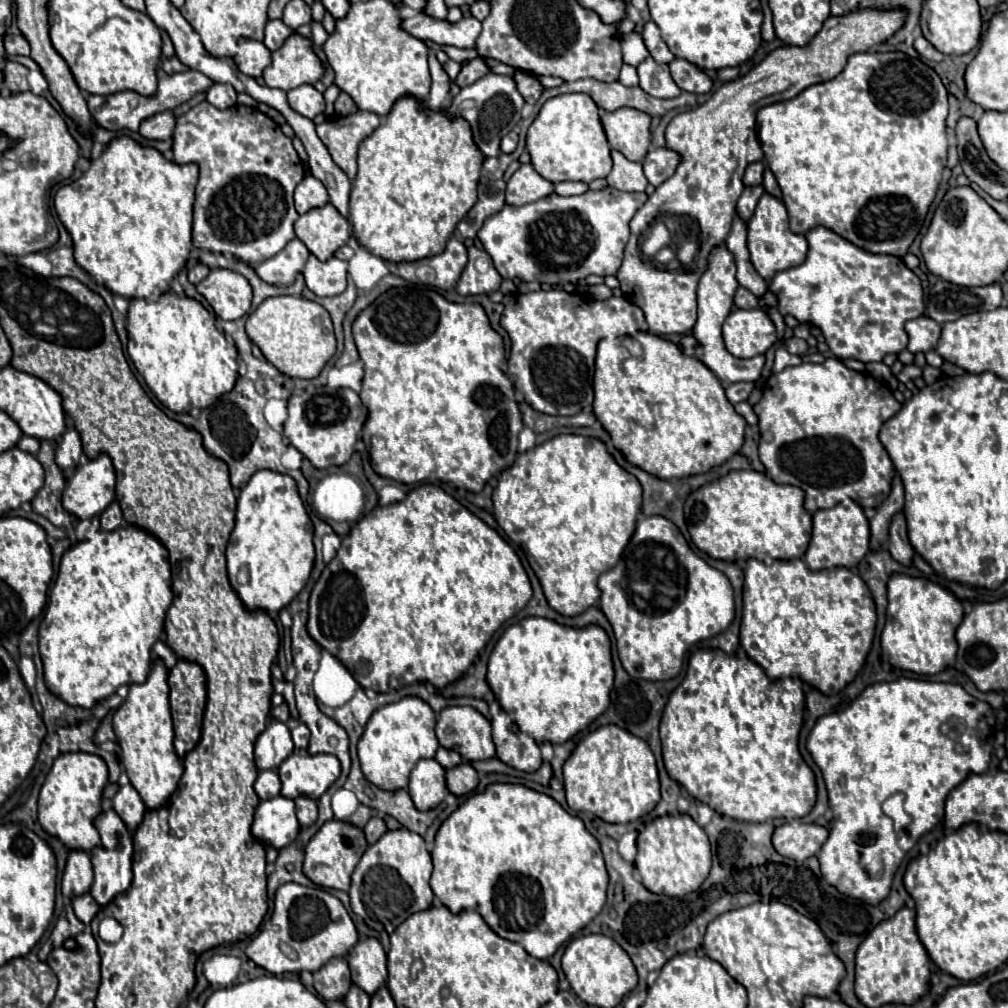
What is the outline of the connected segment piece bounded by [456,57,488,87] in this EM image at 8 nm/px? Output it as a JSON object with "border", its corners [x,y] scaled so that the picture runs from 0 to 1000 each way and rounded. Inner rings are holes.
{"border":[[[474,57],[474,59],[464,61],[464,64],[458,66],[452,82],[454,82],[456,86],[464,86],[464,84],[468,84],[470,80],[474,80],[476,76],[480,76],[482,72],[484,72],[484,66],[482,66],[482,63]]]}

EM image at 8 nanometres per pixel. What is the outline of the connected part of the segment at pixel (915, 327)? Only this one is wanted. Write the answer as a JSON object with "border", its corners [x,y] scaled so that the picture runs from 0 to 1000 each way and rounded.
{"border":[[[915,313],[915,314],[899,320],[899,330],[903,334],[899,346],[903,350],[913,350],[913,348],[919,350],[919,348],[927,346],[933,336],[933,322],[927,316]]]}

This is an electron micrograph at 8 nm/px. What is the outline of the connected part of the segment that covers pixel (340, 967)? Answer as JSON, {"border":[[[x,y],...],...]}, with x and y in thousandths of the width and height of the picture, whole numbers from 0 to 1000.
{"border":[[[331,949],[315,963],[312,963],[312,981],[321,991],[339,991],[347,977],[347,961],[341,949]]]}

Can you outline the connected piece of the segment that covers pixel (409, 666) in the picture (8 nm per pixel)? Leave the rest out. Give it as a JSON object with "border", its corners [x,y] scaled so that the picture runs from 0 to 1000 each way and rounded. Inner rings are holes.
{"border":[[[417,481],[417,483],[409,485],[401,497],[371,503],[365,511],[361,511],[349,523],[349,529],[345,529],[339,535],[339,543],[335,545],[333,553],[323,561],[323,564],[319,566],[317,574],[313,576],[313,580],[310,584],[306,628],[317,642],[321,642],[331,652],[335,652],[361,684],[369,682],[375,688],[383,688],[387,684],[395,684],[397,680],[407,680],[413,676],[427,676],[431,682],[438,684],[440,680],[450,678],[456,670],[460,670],[460,666],[466,662],[466,658],[476,648],[476,644],[486,636],[490,626],[502,614],[506,614],[512,606],[516,606],[526,596],[526,592],[528,592],[528,582],[526,582],[524,570],[522,570],[512,547],[488,523],[484,523],[478,515],[468,511],[460,501],[456,501],[438,483]]]}

